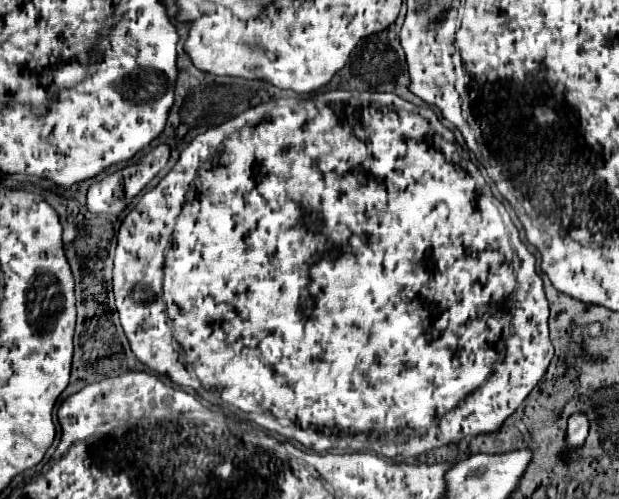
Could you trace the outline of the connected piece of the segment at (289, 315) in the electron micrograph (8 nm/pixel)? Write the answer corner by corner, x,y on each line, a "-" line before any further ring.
334,89
334,91
324,91
324,93
318,93
318,95
310,97
310,103
308,103
308,99
294,99
294,101
286,101
286,103
270,101
270,103
264,103
264,105
256,105
256,107
240,113
238,117
234,117
234,119
198,135
182,151
178,163
168,171
168,175
152,191
148,191
140,199
140,203
122,221
120,231
118,231
116,257
114,257
114,295
116,295
116,309
120,313
120,323
124,327
124,333
130,341
130,347
132,347
134,355
146,367
144,373
154,373
166,385
172,385
174,389
178,389
178,391
182,389
184,393
192,395
194,399
198,399
198,403
202,403
206,413
220,411
234,421
248,421
254,429
260,429
268,435
286,431
284,437
288,437
288,439
290,439
290,435
296,435
296,432
310,432
310,435
306,435
306,445
312,445
312,449
318,451
318,453
322,453
322,451
374,451
374,443
378,443
378,451
374,451
374,453
378,453
382,457
388,457
388,459
406,459
406,457
414,457
414,455
420,455
424,451
436,449
440,445
446,445
450,441
458,441
458,439
468,437
468,435
476,437
476,435
482,435
482,433
498,431
500,425
504,423
504,419
520,407
520,403
526,399
526,395
544,377
546,367
550,365
550,361
554,357
554,347
552,347
550,337
548,337
548,301
546,301
546,295
544,295
542,279
540,279
540,275
536,273
536,267
534,267
534,263
536,263
536,259
534,259
535,250
536,248
527,241
524,227
520,223
518,215
514,213
512,205
502,197
496,183
488,177
488,171
484,169
480,173
480,169
470,161
470,155
464,153
460,143
456,141
454,133
448,127
442,125
442,121
438,119
438,115
432,109
404,101
392,92
360,92

